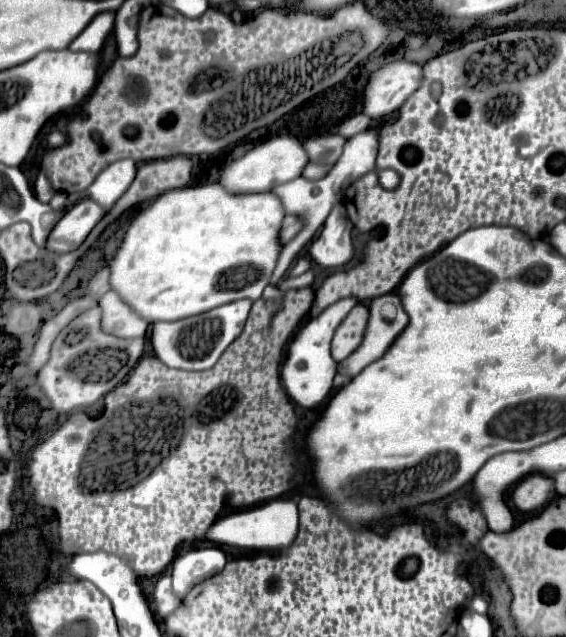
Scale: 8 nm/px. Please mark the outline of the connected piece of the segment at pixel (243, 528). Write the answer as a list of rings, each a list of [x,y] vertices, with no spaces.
[[[272,500],[266,504],[260,504],[256,508],[248,508],[230,516],[224,516],[216,520],[208,532],[204,534],[204,540],[210,540],[214,544],[226,544],[226,546],[238,546],[238,548],[256,548],[256,550],[284,550],[288,548],[298,532],[298,508],[292,500]]]

